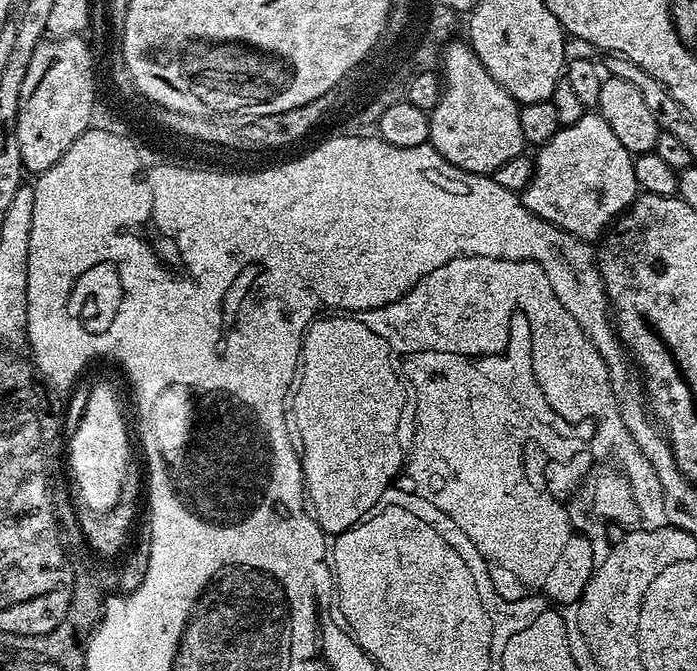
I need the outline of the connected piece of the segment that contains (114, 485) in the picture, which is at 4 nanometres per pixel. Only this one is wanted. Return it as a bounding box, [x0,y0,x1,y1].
[66,384,128,511]

